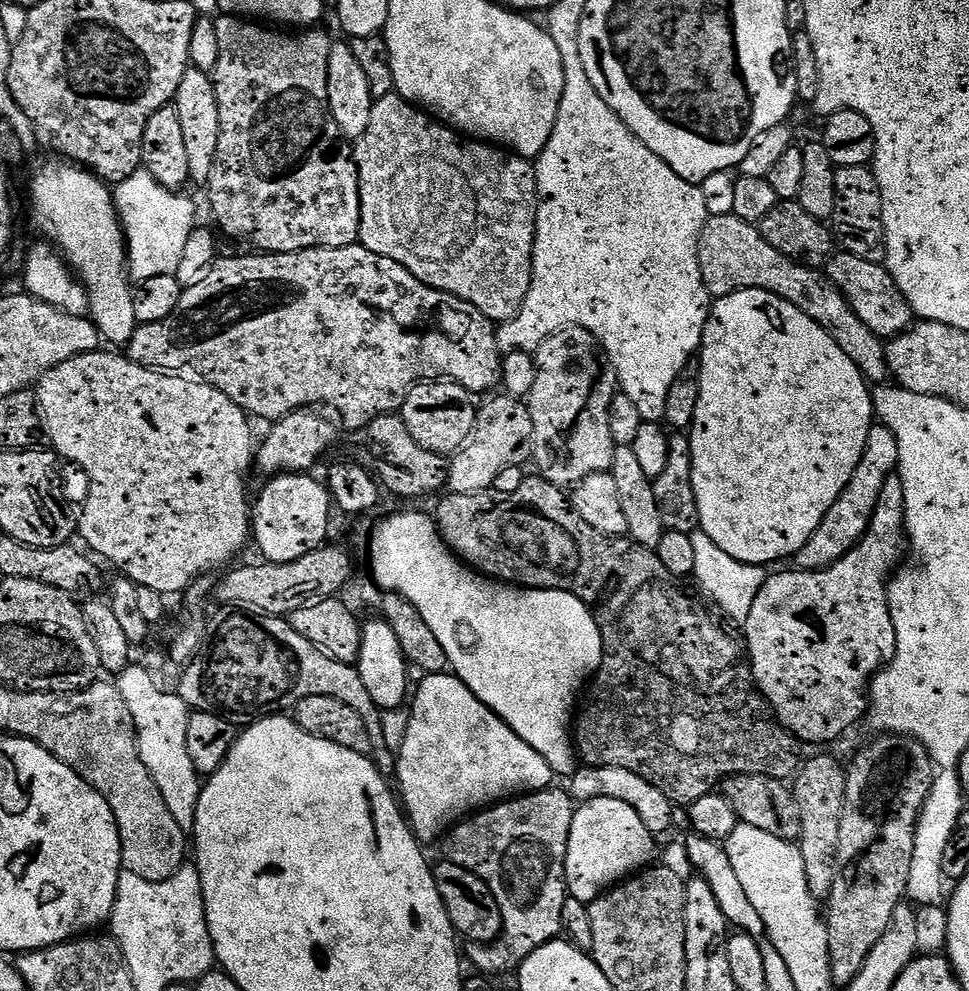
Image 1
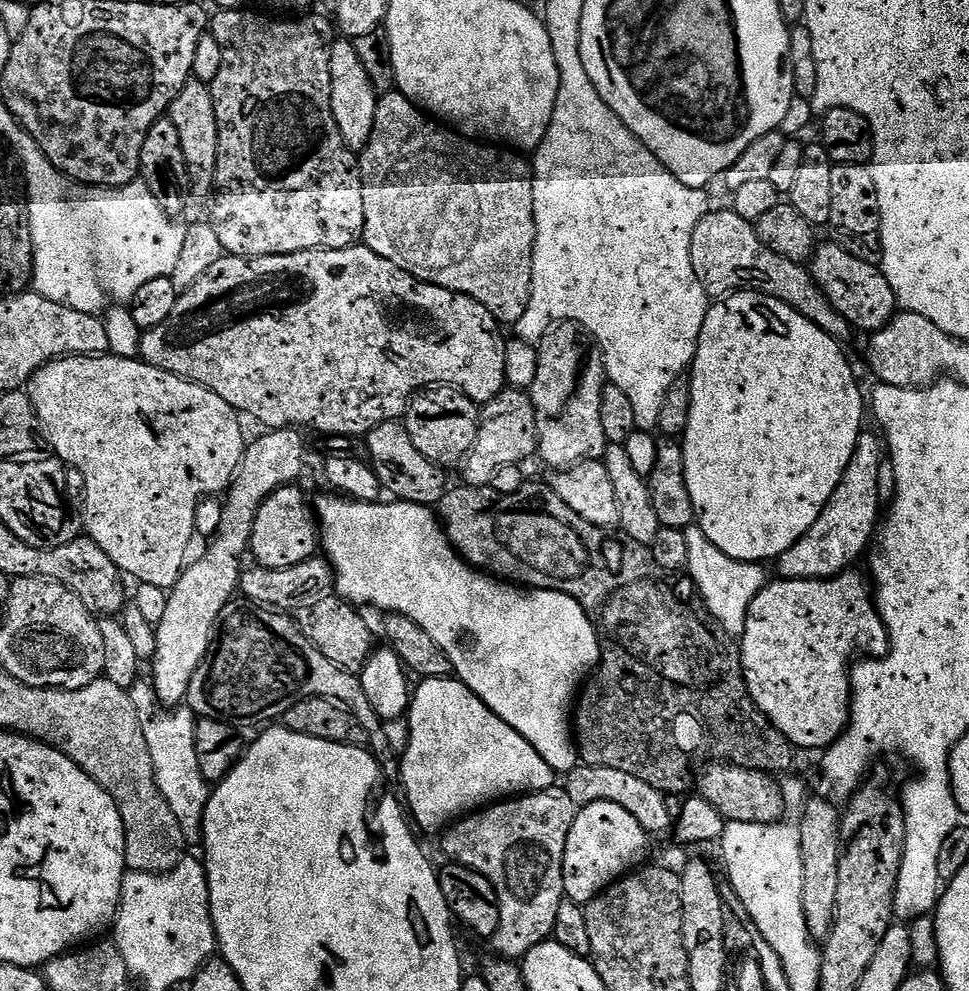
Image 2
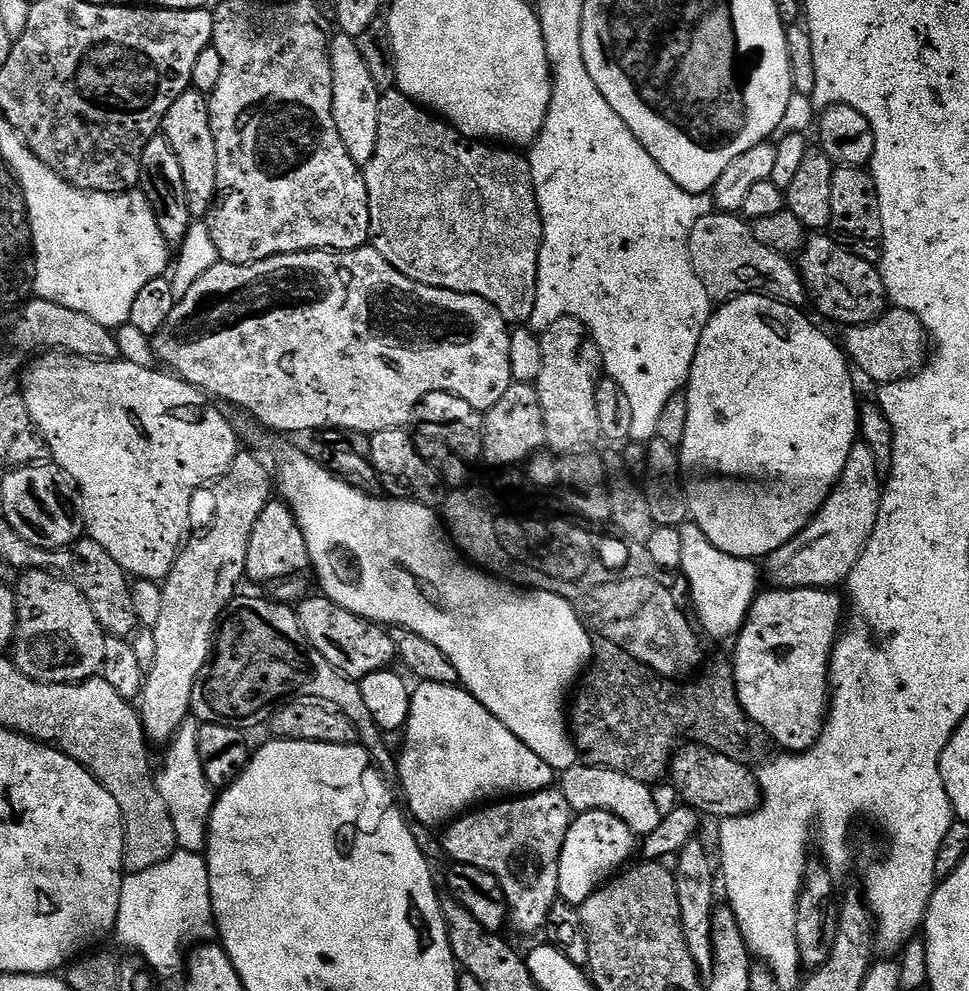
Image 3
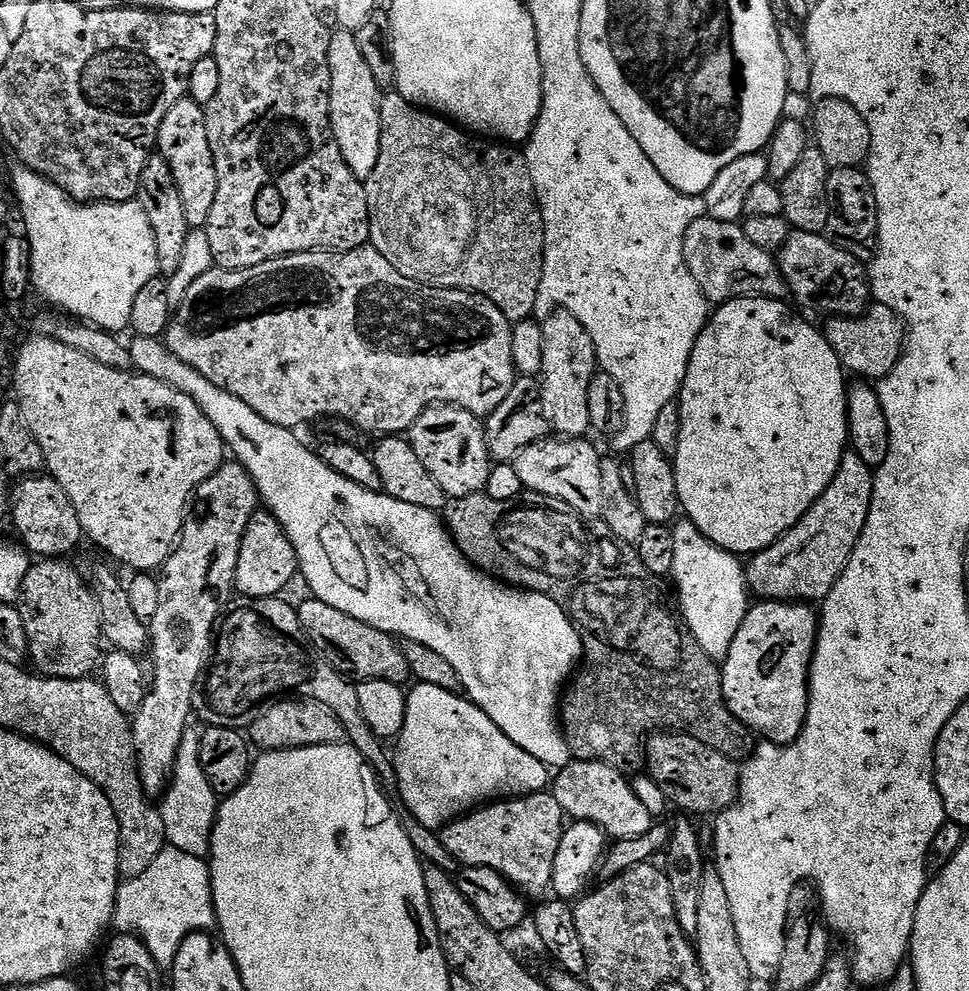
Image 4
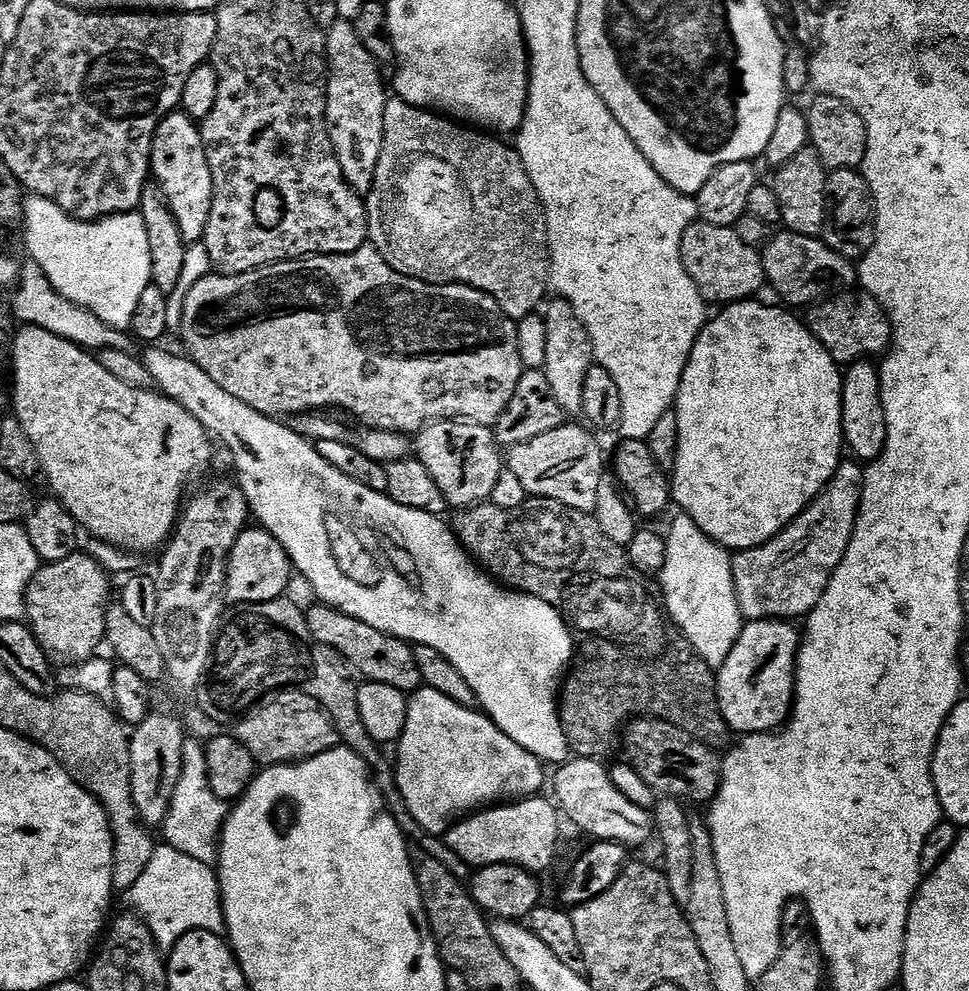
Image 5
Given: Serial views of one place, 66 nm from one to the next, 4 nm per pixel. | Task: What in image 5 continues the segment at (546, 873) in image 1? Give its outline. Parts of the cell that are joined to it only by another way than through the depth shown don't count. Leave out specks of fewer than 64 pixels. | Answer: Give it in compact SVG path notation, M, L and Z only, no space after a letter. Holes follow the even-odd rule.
M537 794L527 800L504 802L473 812L471 816L456 821L443 833L442 839L448 843L450 850L454 850L454 854L458 854L458 858L462 858L462 862L472 865L473 869L513 864L528 872L544 874L555 862L556 851L560 848L561 816L557 805L544 798Z

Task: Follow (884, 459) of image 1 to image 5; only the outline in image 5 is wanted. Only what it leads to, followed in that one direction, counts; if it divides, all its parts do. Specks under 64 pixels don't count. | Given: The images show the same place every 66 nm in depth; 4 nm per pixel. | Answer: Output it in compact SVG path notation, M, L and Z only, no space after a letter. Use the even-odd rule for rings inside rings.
M845 459L805 512L790 522L774 539L732 556L732 573L738 606L745 621L787 620L807 617L814 611L826 586L838 570L860 513L864 468L855 459Z

